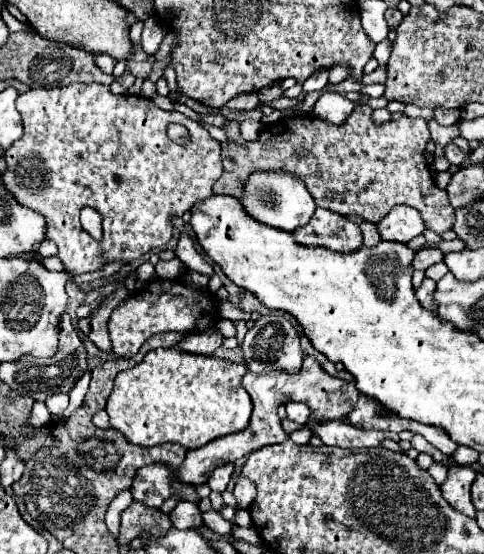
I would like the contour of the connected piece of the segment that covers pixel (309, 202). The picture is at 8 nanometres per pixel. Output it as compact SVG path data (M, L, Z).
M254 172L246 182L246 196L240 198L240 202L244 204L246 212L258 222L286 232L294 232L294 228L308 224L310 216L316 210L314 198L306 190L306 186L292 174L286 176L286 172Z

